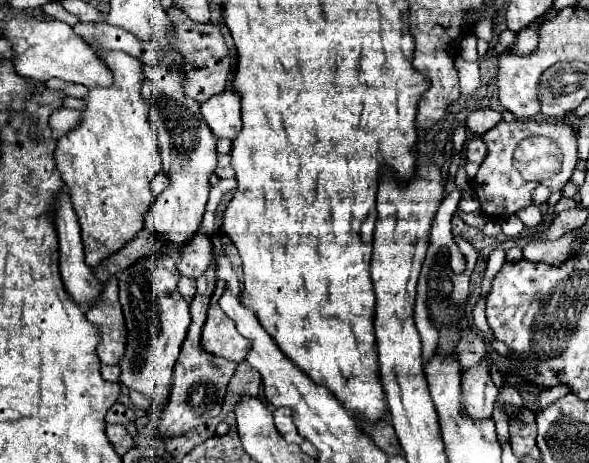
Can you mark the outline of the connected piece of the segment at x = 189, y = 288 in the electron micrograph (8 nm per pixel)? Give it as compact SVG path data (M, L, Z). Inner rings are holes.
M182 277L180 283L178 283L178 287L180 287L180 293L184 295L184 299L190 303L192 297L194 297L194 293L196 293L196 281L190 279L190 277Z

